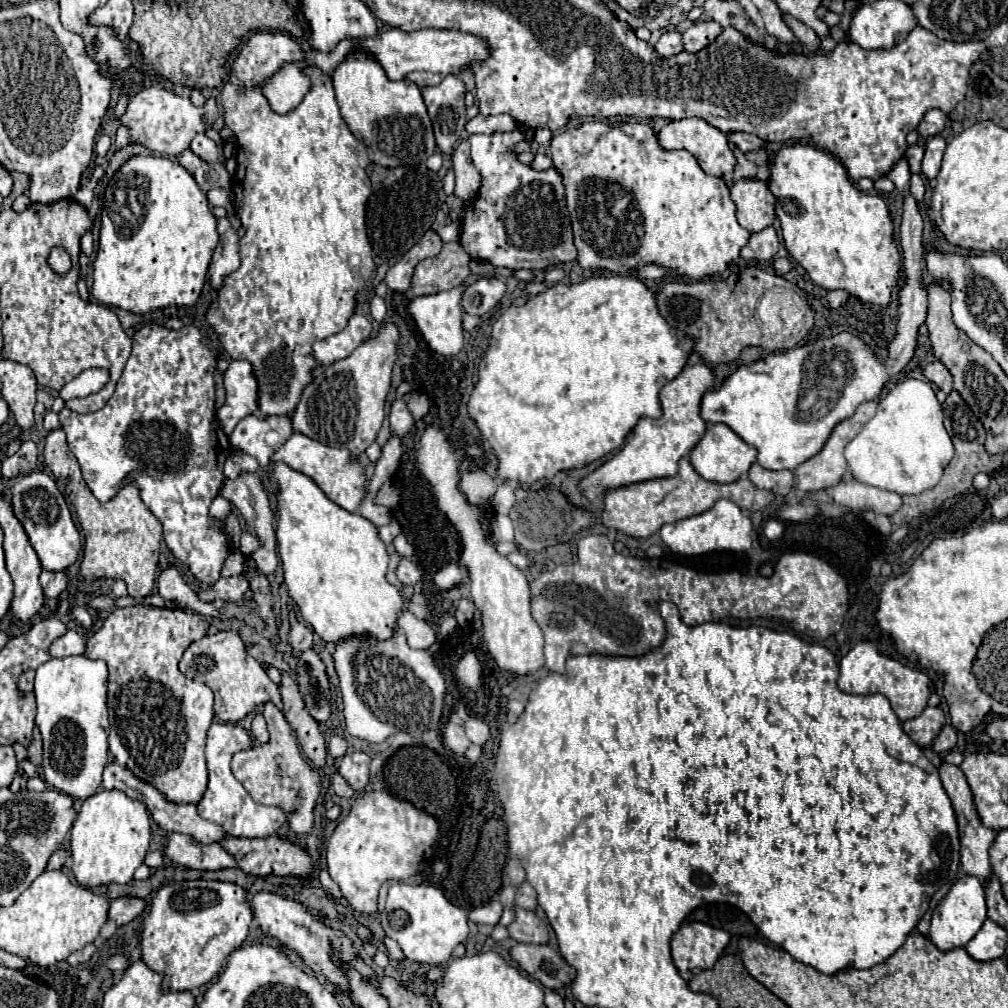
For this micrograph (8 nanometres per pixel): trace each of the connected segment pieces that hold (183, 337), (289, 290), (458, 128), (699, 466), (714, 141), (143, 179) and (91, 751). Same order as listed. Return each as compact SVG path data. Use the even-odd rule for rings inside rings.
M149 325L135 333L133 351L127 359L117 389L107 405L95 413L75 413L67 407L59 411L61 429L67 433L67 443L77 457L87 489L99 503L113 499L119 487L135 483L147 509L163 525L163 541L173 557L189 567L203 585L213 585L221 577L221 569L231 555L225 525L209 515L209 503L219 495L225 475L223 465L231 443L215 417L215 357L203 341L195 325L185 325L179 331L169 331L159 325Z
M255 33L233 61L231 75L219 97L225 111L225 125L235 133L237 141L239 163L233 179L233 195L235 211L247 229L239 241L241 267L225 277L205 319L231 359L245 359L253 365L259 385L261 419L265 415L293 415L303 389L313 381L313 371L319 365L313 357L313 343L345 329L345 323L355 313L357 295L369 285L375 273L373 249L367 241L365 227L365 205L371 195L367 165L371 161L365 143L353 137L341 117L333 81L319 69L307 69L313 87L301 105L287 115L271 111L267 99L259 93L259 83L269 79L285 61L301 57L301 47L289 35ZM237 85L245 85L247 91L237 93Z
M447 75L439 85L421 89L429 117L433 121L433 131L437 145L443 153L451 155L455 143L461 139L463 127L467 123L465 105L465 83L459 75Z
M715 423L715 425L707 427L701 441L691 449L689 461L691 461L693 469L707 481L733 483L735 479L739 479L741 475L745 475L749 471L749 467L755 463L755 455L757 455L757 451L753 447L749 447L741 437L737 437L727 425Z
M687 117L687 119L681 119L681 121L671 121L667 123L659 133L657 133L657 139L659 139L659 145L661 149L665 151L675 151L675 149L685 149L689 151L699 167L709 173L709 175L717 175L721 177L723 173L729 173L733 171L735 167L735 157L729 149L729 143L727 143L727 137L725 133L721 133L719 129L715 129L713 125L705 123L703 119L697 119L697 117Z
M139 155L129 159L109 181L107 189L105 189L105 207L103 207L103 215L101 215L101 235L99 235L99 251L97 251L97 259L93 263L93 289L91 295L101 301L103 305L111 305L111 307L119 307L137 315L145 315L157 309L165 309L165 307L193 307L197 303L197 299L201 297L203 285L207 281L207 269L211 263L211 255L215 251L219 243L219 233L217 233L217 219L209 209L207 197L205 193L197 187L195 179L191 177L191 173L187 169L183 169L179 163L167 159L167 157L155 157L155 155Z
M85 655L49 659L37 669L35 677L35 699L37 699L37 717L35 725L39 727L43 739L43 779L53 789L71 795L73 799L89 799L101 787L103 769L107 765L107 665L103 661L93 661Z

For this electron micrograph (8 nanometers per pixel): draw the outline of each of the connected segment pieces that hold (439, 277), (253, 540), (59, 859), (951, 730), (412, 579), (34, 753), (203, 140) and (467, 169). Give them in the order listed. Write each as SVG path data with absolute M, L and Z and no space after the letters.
M459 243L443 245L437 257L423 259L421 263L417 263L411 279L413 293L431 295L431 293L455 289L465 281L467 275L470 275L469 261L471 257Z
M243 533L239 547L241 547L243 555L251 555L253 551L259 549L259 539L255 535L251 535L251 533Z
M57 849L57 851L51 855L51 859L49 859L49 863L47 863L47 869L49 869L49 871L61 869L61 867L65 865L67 857L69 857L69 853L67 853L65 849Z
M945 725L937 739L933 741L933 751L935 753L947 753L957 745L957 731L953 725Z
M401 559L401 565L397 569L397 577L405 587L413 587L417 581L421 581L421 571L409 559Z
M39 737L33 739L33 743L29 745L27 753L29 753L29 761L39 767L39 765L41 765L41 739L39 739Z
M197 135L197 137L191 141L191 151L193 151L197 157L205 159L207 163L217 163L217 161L219 161L219 155L221 155L219 147L217 147L207 135Z
M461 141L453 151L453 171L455 171L455 195L463 201L473 201L477 197L481 177L473 167L469 155L469 141Z

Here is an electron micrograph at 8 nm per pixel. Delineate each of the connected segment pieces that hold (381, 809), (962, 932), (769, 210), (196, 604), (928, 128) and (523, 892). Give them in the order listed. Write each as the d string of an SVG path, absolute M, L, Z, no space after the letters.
M369 791L353 803L351 813L345 817L345 821L341 821L335 827L335 831L327 843L329 875L339 885L343 897L351 903L351 907L355 911L373 913L373 911L377 911L377 893L379 893L379 887L383 885L383 881L387 881L387 879L403 881L403 879L409 879L409 877L431 868L433 843L435 843L437 835L439 835L439 825L425 811L413 807L407 801L395 799L387 791Z
M965 875L949 889L947 897L933 911L929 939L941 951L965 947L965 943L969 943L969 939L973 939L973 935L977 935L977 931L981 929L981 923L985 923L985 919L987 919L987 903L985 903L983 883L977 877Z
M741 179L731 187L731 199L737 205L737 221L749 233L763 231L775 221L775 197L765 181Z
M165 569L157 579L157 589L161 597L177 601L203 617L211 617L211 619L221 617L221 611L217 611L213 605L203 605L199 599L195 599L195 591L183 583L177 569Z
M931 109L925 113L925 117L921 119L917 131L921 137L933 137L933 135L939 135L943 129L945 129L945 121L947 121L947 115L939 109Z
M523 881L523 883L517 887L515 903L517 903L519 907L523 907L523 909L529 909L529 911L533 911L533 909L537 907L537 893L535 893L535 889L533 889L527 881Z

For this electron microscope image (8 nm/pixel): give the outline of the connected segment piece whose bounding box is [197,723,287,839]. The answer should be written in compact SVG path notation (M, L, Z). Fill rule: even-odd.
M213 723L207 731L207 745L205 745L205 757L207 757L207 769L209 769L209 787L203 795L203 799L197 803L197 811L203 819L219 823L231 837L267 837L281 829L281 825L287 821L285 811L281 807L269 807L255 803L251 795L245 791L245 787L233 777L231 773L231 759L237 751L247 751L253 747L253 741L247 733L247 729L241 723Z

